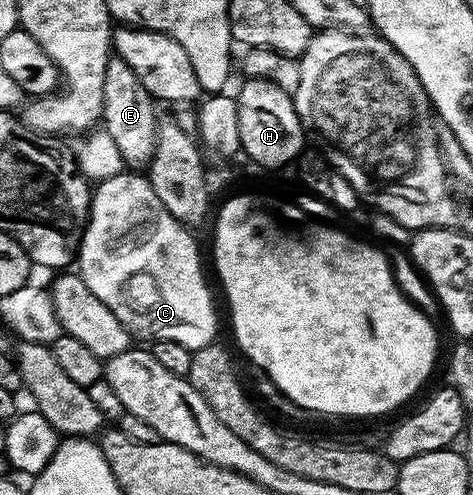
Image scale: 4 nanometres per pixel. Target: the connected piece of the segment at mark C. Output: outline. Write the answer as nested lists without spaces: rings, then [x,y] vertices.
[[[121,173],[109,179],[99,180],[92,191],[92,206],[88,212],[88,226],[84,228],[84,236],[80,242],[78,274],[82,277],[82,281],[86,281],[90,293],[94,293],[94,297],[98,297],[98,301],[102,301],[102,305],[106,305],[106,309],[110,309],[110,313],[114,313],[114,317],[118,317],[118,321],[122,321],[122,325],[128,330],[129,336],[136,338],[137,335],[140,339],[148,339],[147,341],[158,339],[178,341],[178,345],[186,345],[194,352],[217,338],[216,307],[212,304],[212,291],[208,288],[207,281],[204,280],[204,267],[200,264],[200,251],[196,248],[196,239],[188,231],[191,230],[185,224],[179,223],[166,209],[166,205],[162,205],[162,201],[158,201],[158,193],[154,193],[154,189],[148,184],[148,180],[143,174]]]

